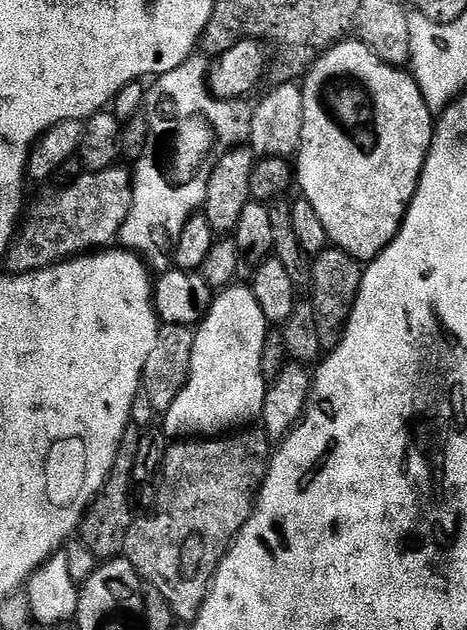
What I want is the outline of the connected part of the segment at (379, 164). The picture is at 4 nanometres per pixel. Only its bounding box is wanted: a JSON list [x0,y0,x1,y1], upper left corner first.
[296,37,435,264]

